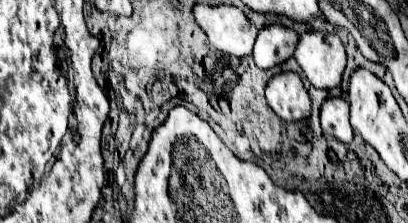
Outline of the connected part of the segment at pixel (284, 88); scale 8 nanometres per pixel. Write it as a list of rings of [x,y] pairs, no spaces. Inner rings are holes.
[[[297,73],[275,75],[265,89],[269,107],[287,123],[311,117],[311,99]]]

